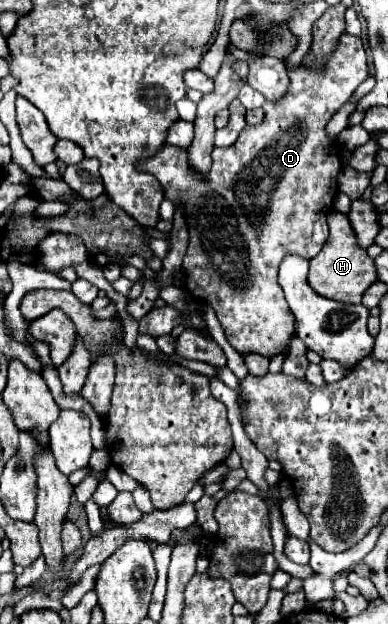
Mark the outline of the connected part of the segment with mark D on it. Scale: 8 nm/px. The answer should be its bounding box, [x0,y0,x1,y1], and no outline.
[139,34,369,358]

